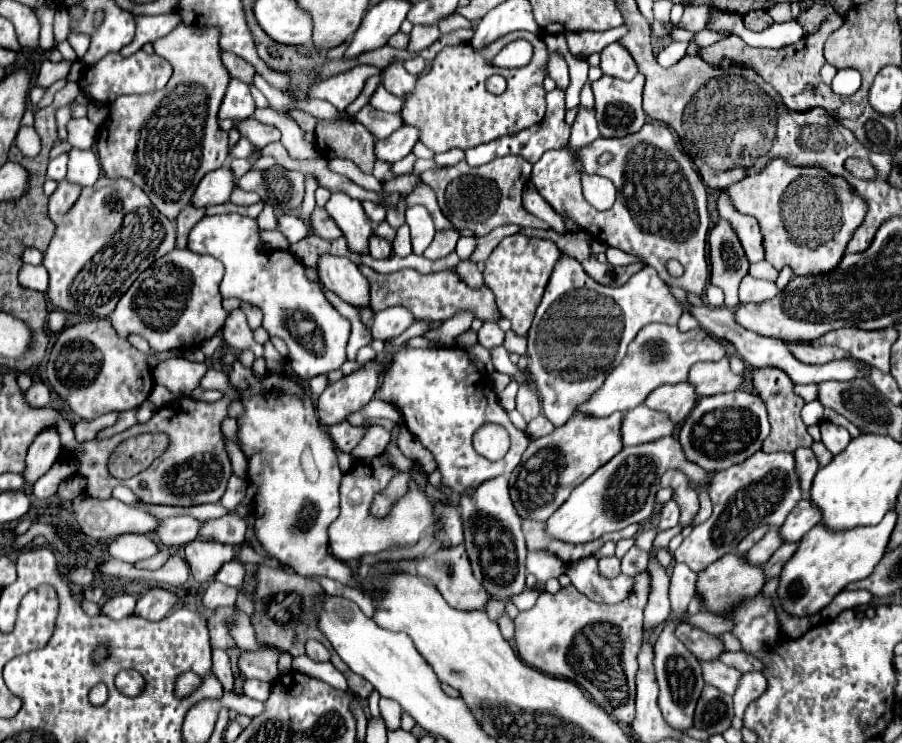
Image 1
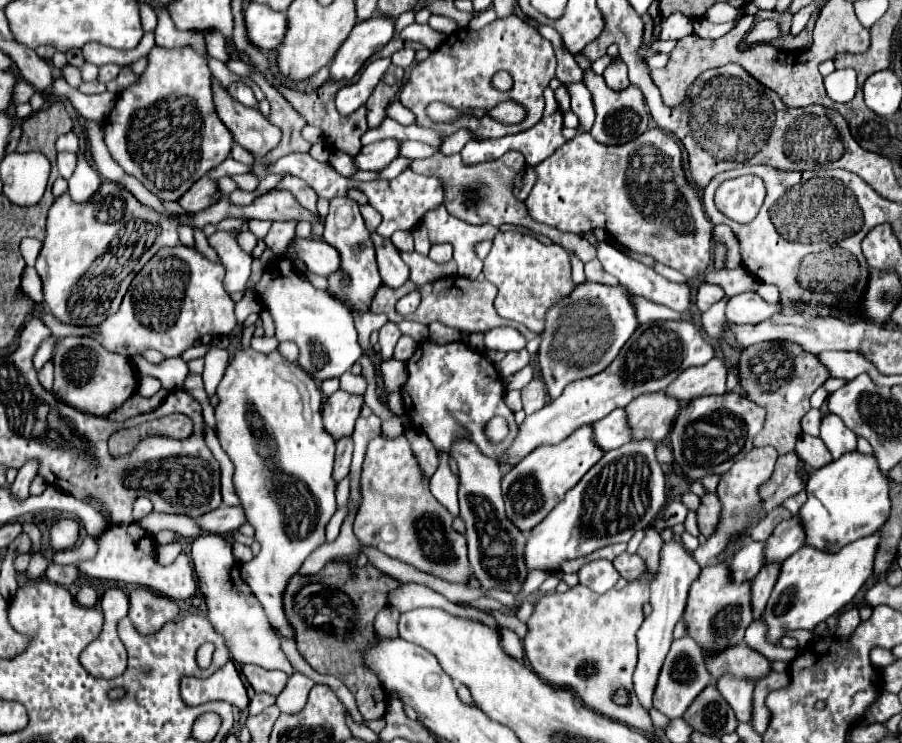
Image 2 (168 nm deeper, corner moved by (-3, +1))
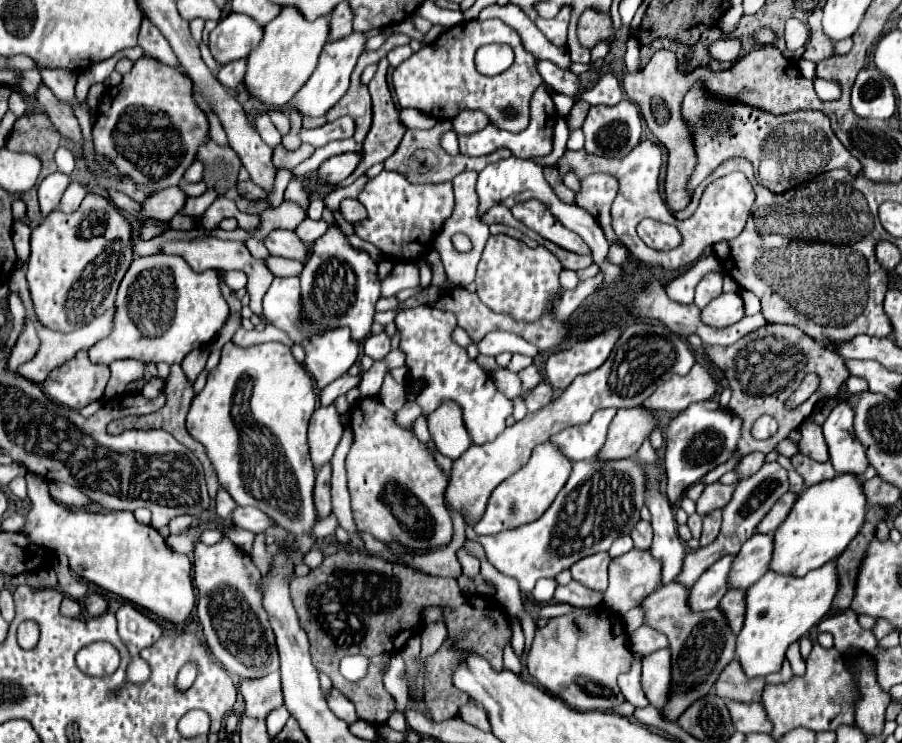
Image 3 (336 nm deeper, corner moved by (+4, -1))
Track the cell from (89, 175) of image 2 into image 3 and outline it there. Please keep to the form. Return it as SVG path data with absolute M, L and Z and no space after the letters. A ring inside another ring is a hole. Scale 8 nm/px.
M70 183L68 189L64 191L62 195L62 201L60 201L60 211L64 213L72 213L80 207L82 199L86 197L86 189L80 185L80 183Z

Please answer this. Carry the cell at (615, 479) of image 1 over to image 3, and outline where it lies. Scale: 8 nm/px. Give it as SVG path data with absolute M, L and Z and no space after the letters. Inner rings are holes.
M632 459L620 461L580 461L574 463L570 479L554 499L554 503L546 509L546 513L526 525L516 529L502 531L500 535L480 536L466 523L466 536L478 543L482 543L488 561L504 575L514 577L524 593L530 593L538 579L542 577L556 577L560 571L570 569L578 559L586 555L594 555L600 551L608 551L612 541L620 535L628 535L632 527L640 521L640 509L644 507L644 471Z

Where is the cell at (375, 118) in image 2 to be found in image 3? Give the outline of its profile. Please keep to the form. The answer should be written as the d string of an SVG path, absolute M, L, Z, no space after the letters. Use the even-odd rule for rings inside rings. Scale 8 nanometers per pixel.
M380 59L378 61L378 71L376 75L372 77L372 81L368 83L368 89L370 89L370 95L372 95L372 103L374 103L374 121L372 121L372 129L364 141L364 147L362 147L362 153L360 153L360 163L356 167L356 171L344 179L340 185L346 187L346 185L352 185L356 179L364 175L364 171L376 163L382 163L384 159L388 159L396 147L400 145L400 139L404 137L406 133L406 127L404 123L400 121L400 111L396 109L394 101L392 101L392 95L390 95L390 89L388 89L388 83L386 83L386 73L388 73L388 59Z

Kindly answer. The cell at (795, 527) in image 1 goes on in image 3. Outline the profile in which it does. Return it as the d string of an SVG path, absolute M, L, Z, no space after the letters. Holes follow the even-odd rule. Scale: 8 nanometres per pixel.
M756 533L750 537L732 561L732 575L728 575L728 589L746 591L752 583L768 571L772 559L772 535Z

